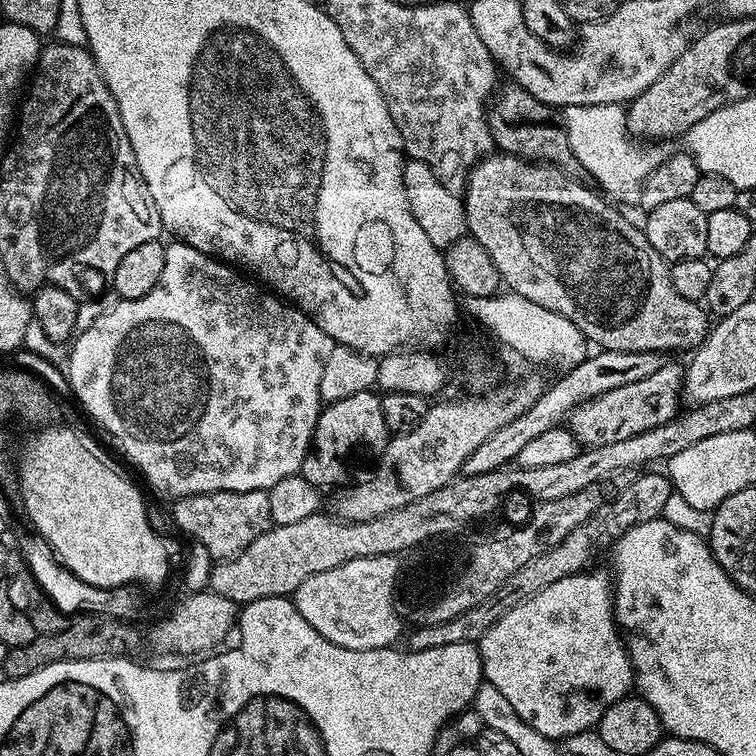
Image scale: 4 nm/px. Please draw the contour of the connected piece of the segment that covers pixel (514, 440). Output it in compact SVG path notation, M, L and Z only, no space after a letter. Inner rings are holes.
M618 350L593 351L585 360L573 364L554 384L549 383L544 393L526 410L523 416L514 418L506 426L502 426L470 458L466 458L463 475L473 476L483 472L493 472L499 468L511 465L521 454L522 448L529 445L534 438L550 430L561 427L571 417L572 411L609 390L618 390L618 386L626 386L629 382L638 382L647 375L654 374L665 364L665 357L656 352L619 352Z

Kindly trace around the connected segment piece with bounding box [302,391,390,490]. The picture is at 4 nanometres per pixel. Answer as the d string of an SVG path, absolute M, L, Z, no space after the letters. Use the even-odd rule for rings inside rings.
M375 391L350 394L350 398L342 398L333 404L324 404L312 435L310 454L304 459L302 475L306 482L316 489L325 490L343 474L344 459L359 444L365 444L366 447L373 448L373 453L379 454L384 451L389 439L386 418L382 415L382 402Z

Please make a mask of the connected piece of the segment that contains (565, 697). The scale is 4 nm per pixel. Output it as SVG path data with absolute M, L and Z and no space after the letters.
M592 571L575 572L573 576L558 578L558 582L550 582L550 586L538 590L538 594L526 598L521 604L514 606L506 614L502 614L502 618L498 618L498 622L494 622L490 626L490 630L486 630L486 634L482 634L482 638L478 642L484 680L494 685L509 700L510 706L514 706L518 718L522 718L522 722L526 722L526 726L534 726L534 730L538 730L538 734L546 734L546 738L557 742L563 742L568 737L579 732L595 729L600 723L603 714L606 713L607 708L613 706L620 699L627 697L634 688L632 660L628 656L628 650L617 625L616 614L612 607L613 581L607 571L604 571L605 573Z

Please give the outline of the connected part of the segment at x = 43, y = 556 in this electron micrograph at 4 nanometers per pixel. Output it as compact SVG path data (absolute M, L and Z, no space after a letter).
M35 530L27 531L20 536L18 551L22 554L26 566L30 566L30 574L34 574L40 589L54 602L54 606L58 606L58 610L64 612L65 616L69 618L77 614L109 616L115 620L127 621L132 618L128 616L134 615L139 610L140 600L136 597L135 587L99 588L82 582L82 578L78 578L70 570L66 570L66 566L60 564L60 559L56 557L50 542L46 542L46 538L42 538Z

